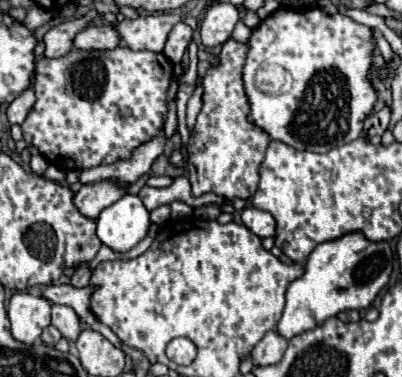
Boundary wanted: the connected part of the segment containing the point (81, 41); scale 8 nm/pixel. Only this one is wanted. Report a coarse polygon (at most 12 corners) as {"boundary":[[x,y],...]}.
{"boundary":[[91,26],[75,36],[81,50],[111,50],[121,36],[113,26]]}

